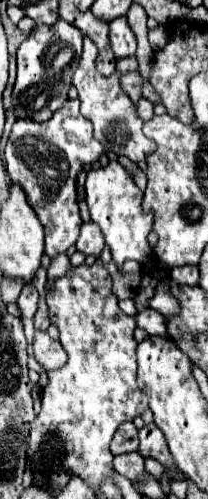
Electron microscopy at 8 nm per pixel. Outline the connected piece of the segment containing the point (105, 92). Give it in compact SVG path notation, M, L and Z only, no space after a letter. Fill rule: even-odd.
M85 37L79 67L73 73L73 85L79 91L81 113L93 123L95 139L101 141L109 151L113 151L117 155L125 155L127 159L131 159L135 163L145 161L147 153L153 153L157 149L157 145L143 135L143 131L141 131L143 121L135 113L135 103L119 87L119 73L115 71L109 77L99 75L97 69L95 69L95 57L97 57L97 47L91 39Z

